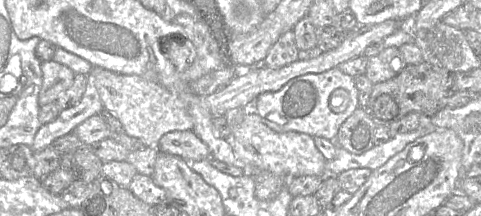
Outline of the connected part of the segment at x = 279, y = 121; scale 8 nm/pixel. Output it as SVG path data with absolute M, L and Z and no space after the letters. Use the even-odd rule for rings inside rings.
M335 67L323 73L296 77L277 92L260 94L251 109L262 118L269 128L278 133L294 131L334 141L341 125L358 107L358 90L355 79ZM337 89L344 89L349 94L350 103L341 113L334 113L330 108L331 95Z

